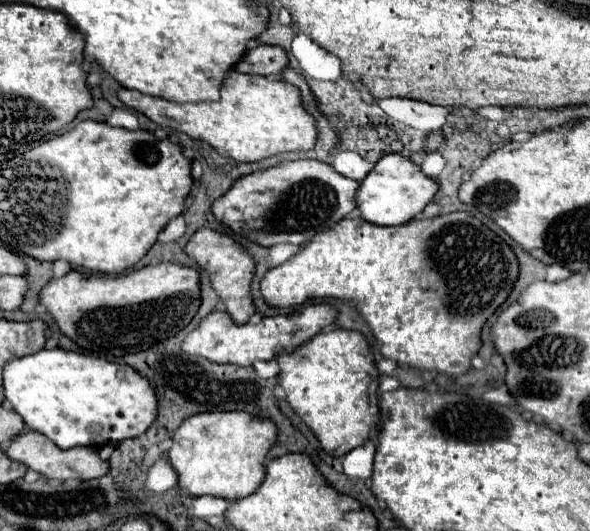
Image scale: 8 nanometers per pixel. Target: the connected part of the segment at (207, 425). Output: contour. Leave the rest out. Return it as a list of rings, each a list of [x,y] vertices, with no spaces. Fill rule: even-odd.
[[[201,413],[187,417],[173,435],[167,461],[177,471],[179,491],[201,497],[221,497],[235,501],[253,493],[265,477],[265,457],[275,443],[277,427],[247,413]]]

